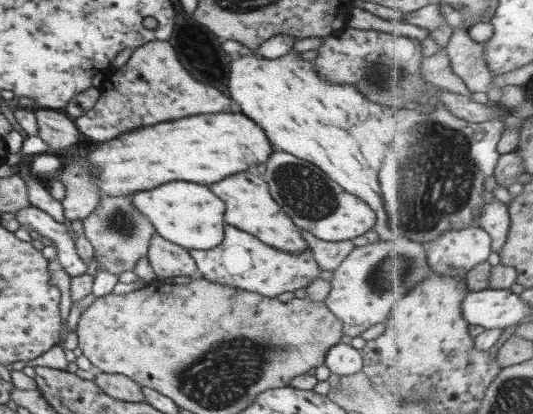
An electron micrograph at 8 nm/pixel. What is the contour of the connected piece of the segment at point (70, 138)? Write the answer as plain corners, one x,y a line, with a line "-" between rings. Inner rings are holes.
33,108
37,132
35,133
53,152
76,143
80,137
75,123
68,115
48,108

